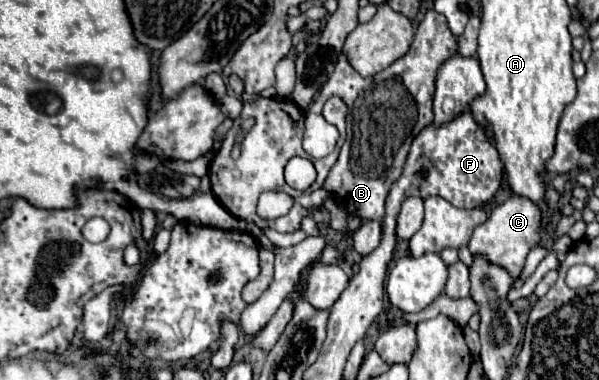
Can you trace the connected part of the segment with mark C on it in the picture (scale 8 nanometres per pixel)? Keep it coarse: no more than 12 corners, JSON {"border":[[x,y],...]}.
{"border":[[513,194],[469,250],[519,278],[543,230],[541,206]]}

